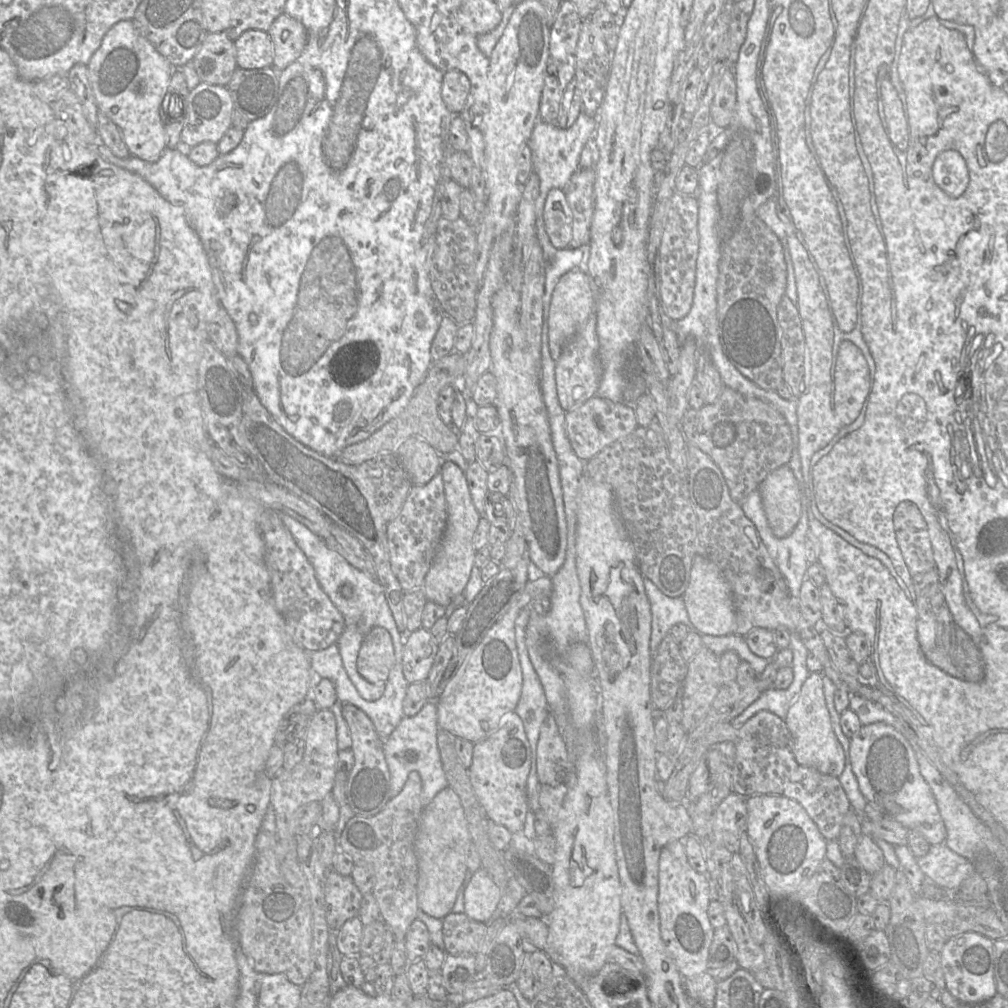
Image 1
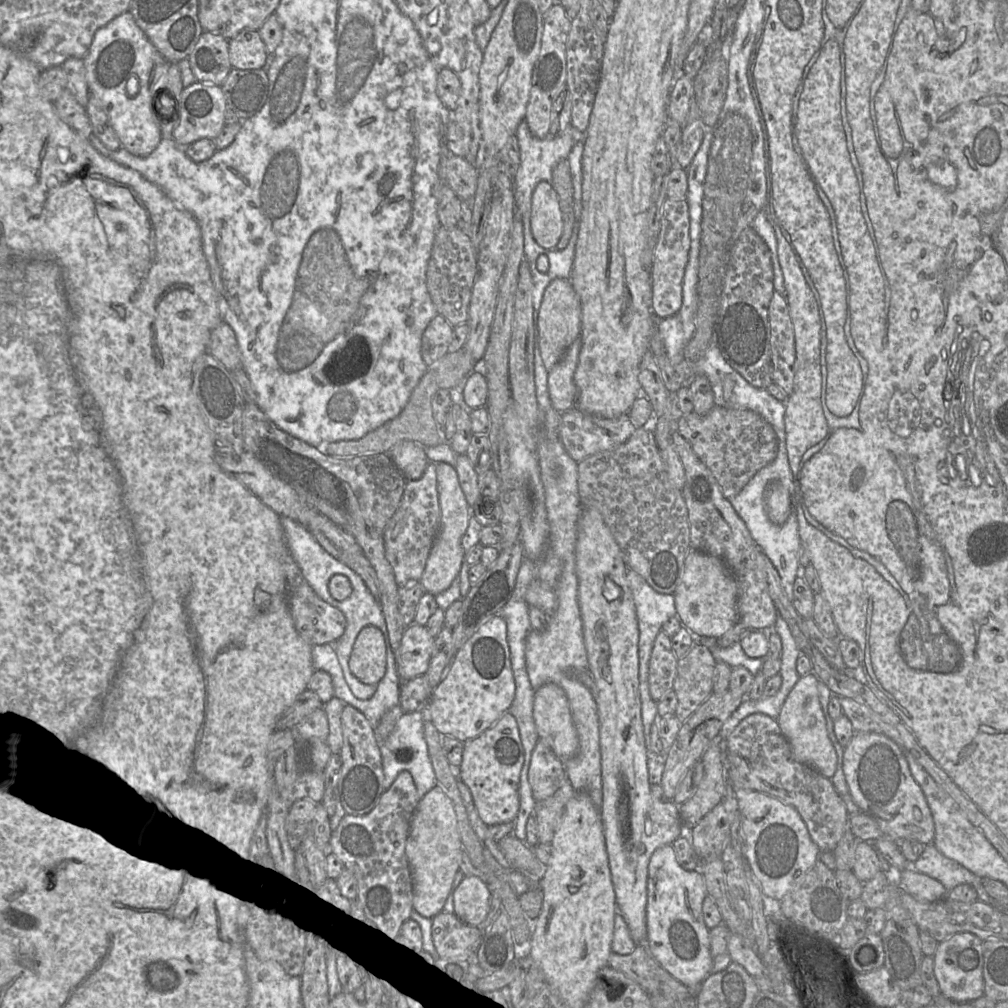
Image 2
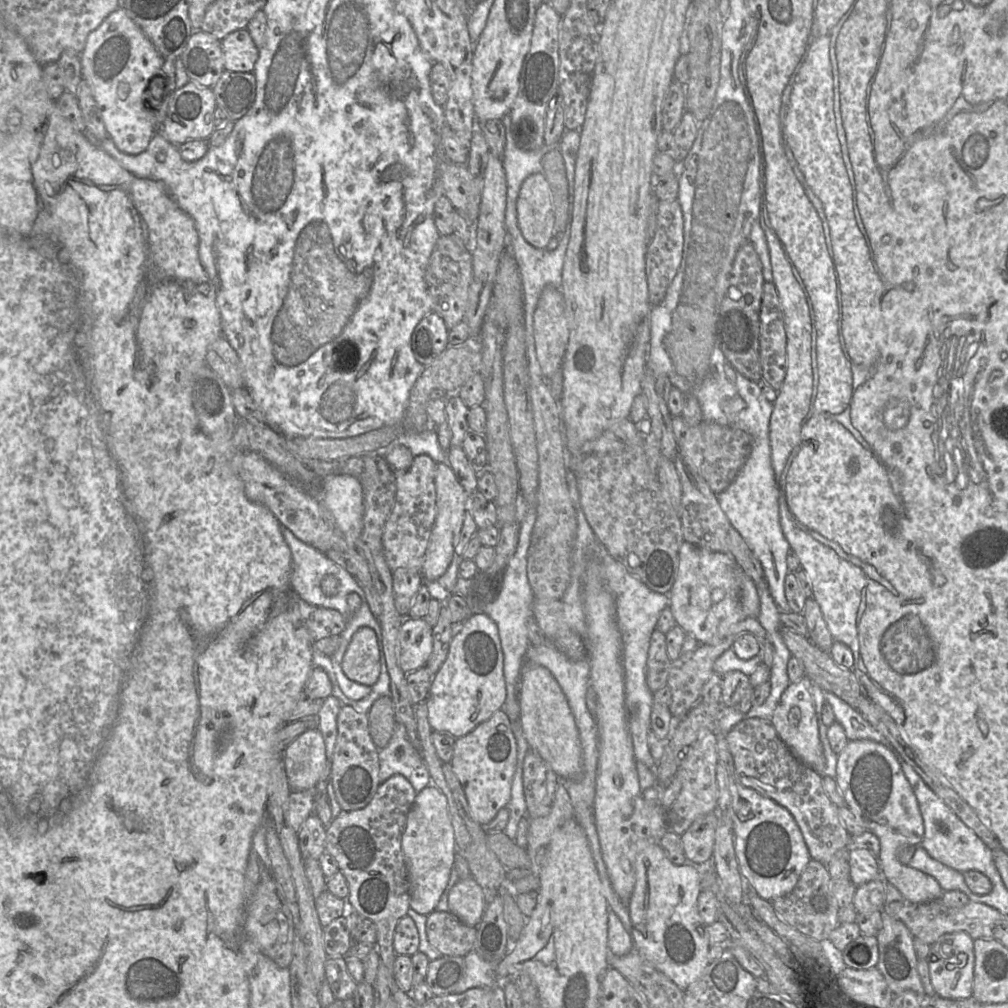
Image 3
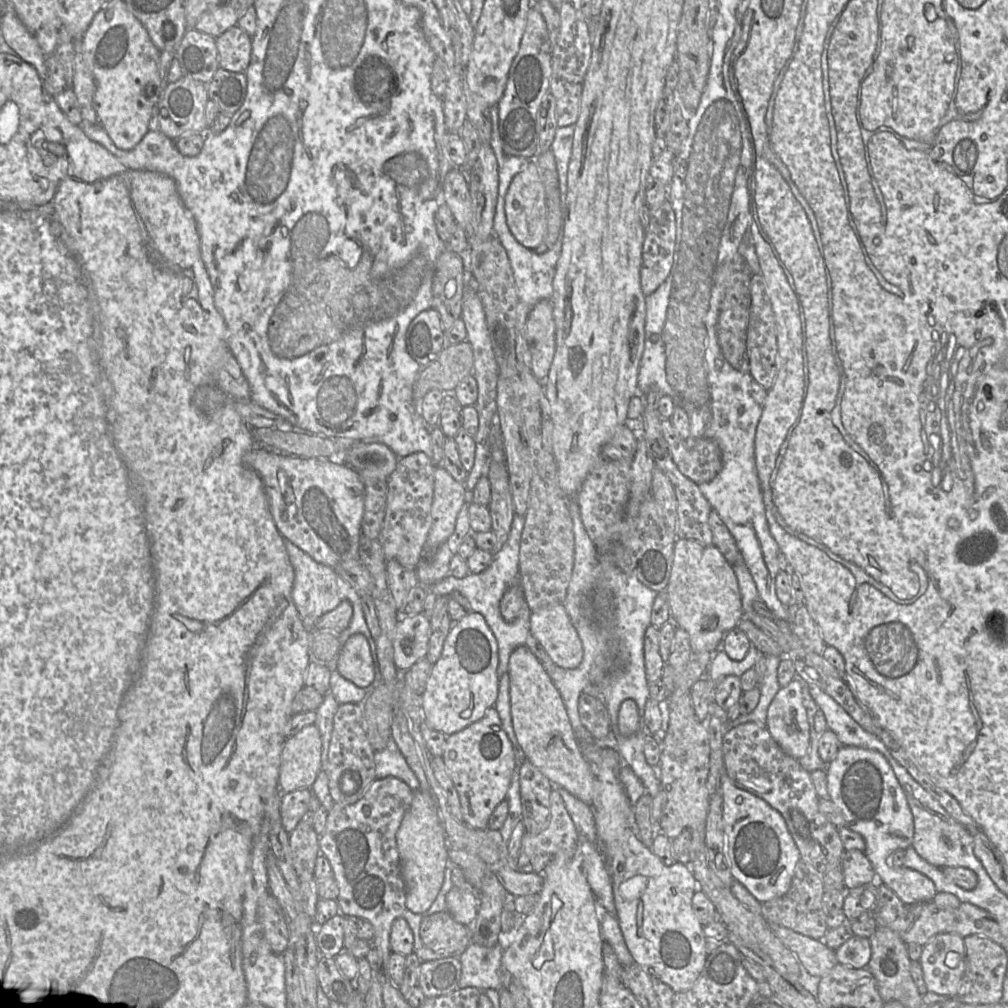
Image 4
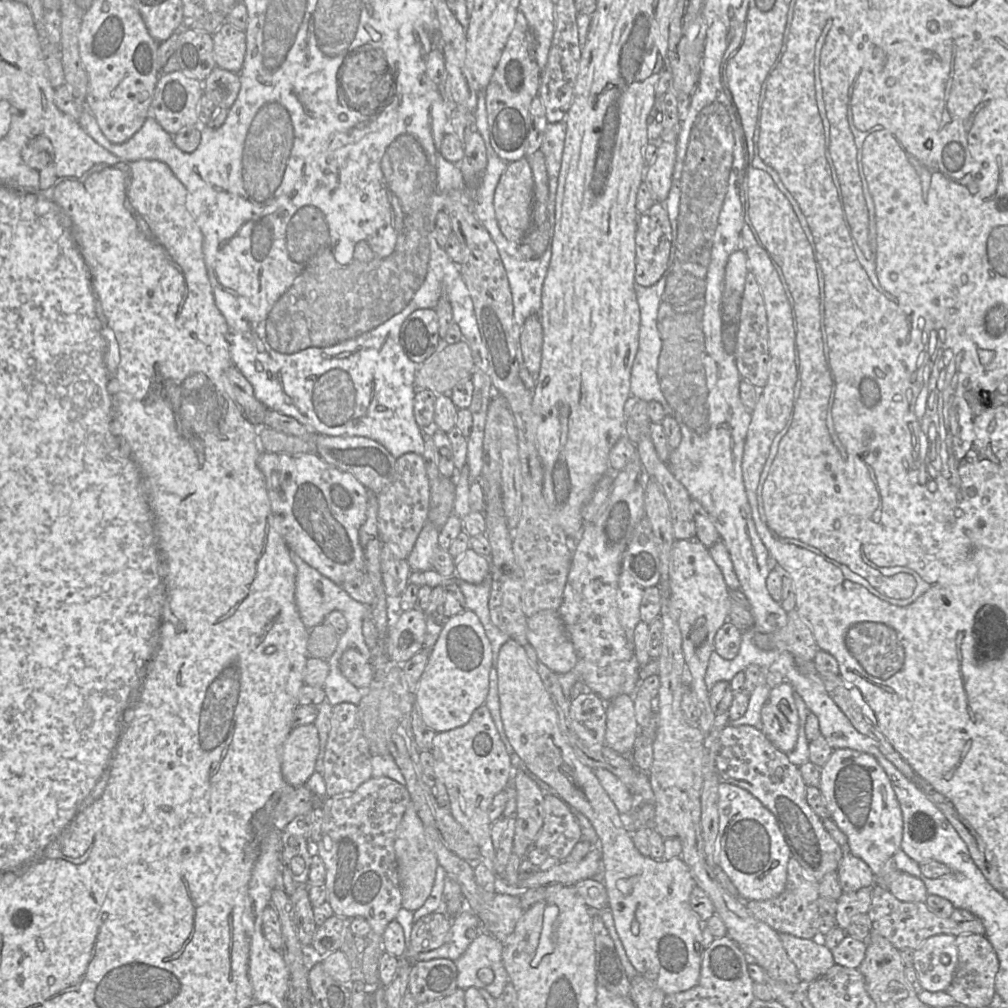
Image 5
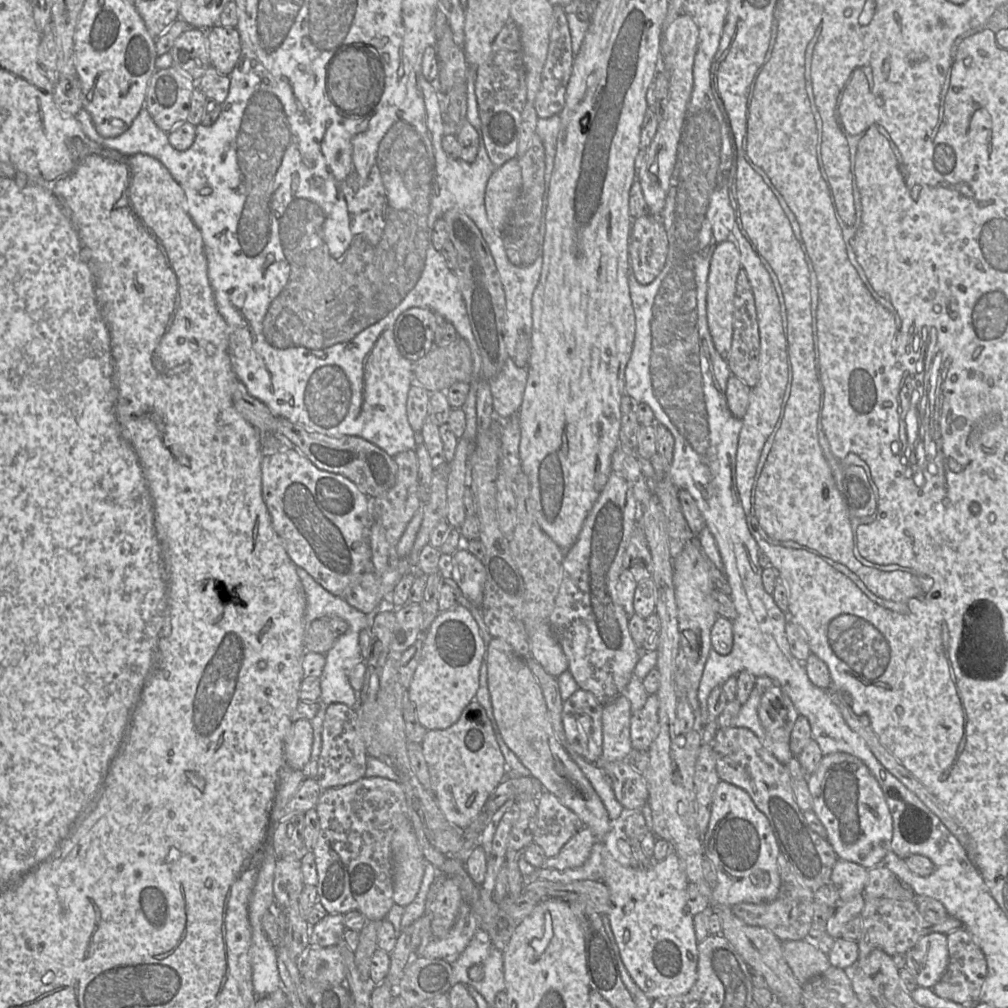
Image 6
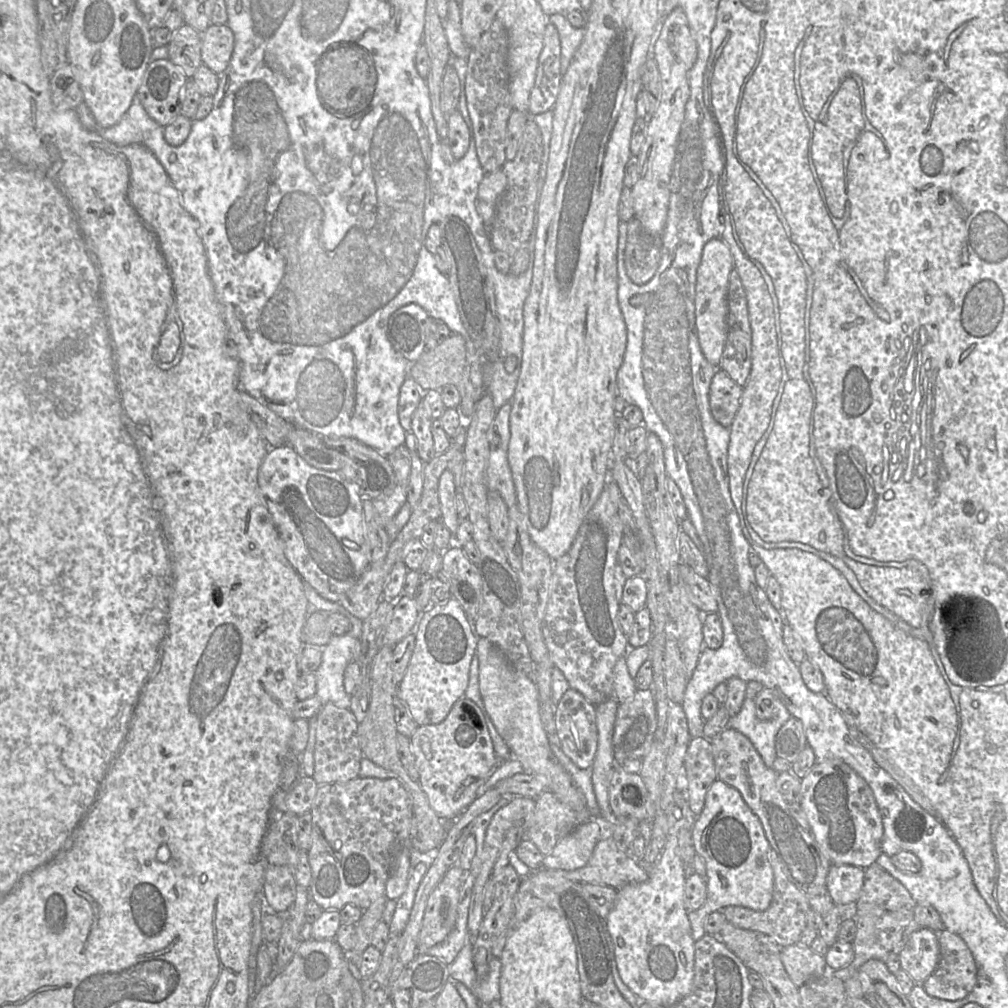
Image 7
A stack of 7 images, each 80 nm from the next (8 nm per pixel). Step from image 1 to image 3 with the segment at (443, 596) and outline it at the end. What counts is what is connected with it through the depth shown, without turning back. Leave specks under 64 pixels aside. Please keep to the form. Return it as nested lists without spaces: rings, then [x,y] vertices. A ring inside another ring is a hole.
[[[440,462],[436,464],[435,490],[436,518],[421,568],[421,575],[425,582],[435,581],[447,571],[456,555],[453,541],[461,531],[465,511],[469,505],[469,495],[457,480],[453,469],[448,463]]]

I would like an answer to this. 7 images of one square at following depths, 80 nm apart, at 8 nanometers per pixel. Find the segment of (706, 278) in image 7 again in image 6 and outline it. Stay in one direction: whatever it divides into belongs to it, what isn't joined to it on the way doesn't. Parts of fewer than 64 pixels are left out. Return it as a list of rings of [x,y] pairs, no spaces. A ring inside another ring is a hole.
[[[729,241],[717,245],[710,261],[707,280],[707,323],[715,348],[725,359],[728,358],[732,344],[733,302],[736,280],[740,271],[741,262],[738,248]]]

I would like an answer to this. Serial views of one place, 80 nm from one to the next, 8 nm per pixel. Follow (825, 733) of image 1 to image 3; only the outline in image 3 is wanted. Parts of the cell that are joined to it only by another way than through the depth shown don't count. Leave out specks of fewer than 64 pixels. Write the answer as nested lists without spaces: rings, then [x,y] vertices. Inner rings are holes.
[[[805,675],[801,680],[790,683],[781,695],[770,722],[795,758],[815,771],[821,771],[825,766],[825,758],[819,735],[818,716],[809,691],[811,685],[811,680]]]

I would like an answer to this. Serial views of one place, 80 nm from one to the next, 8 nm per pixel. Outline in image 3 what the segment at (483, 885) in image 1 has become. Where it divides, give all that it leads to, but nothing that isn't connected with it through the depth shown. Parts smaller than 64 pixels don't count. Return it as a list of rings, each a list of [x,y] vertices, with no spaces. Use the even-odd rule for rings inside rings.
[[[471,876],[458,880],[448,895],[449,912],[470,927],[478,925],[487,904],[482,888]]]

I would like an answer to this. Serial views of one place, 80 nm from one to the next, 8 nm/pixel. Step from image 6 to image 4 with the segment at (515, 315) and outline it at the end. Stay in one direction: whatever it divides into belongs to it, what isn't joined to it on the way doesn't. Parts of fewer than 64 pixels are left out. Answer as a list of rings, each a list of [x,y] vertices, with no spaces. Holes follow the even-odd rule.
[[[498,200],[493,221],[498,240],[504,247],[509,258],[518,295],[517,322],[520,336],[526,339],[526,323],[528,316],[535,305],[544,299],[550,299],[553,293],[553,278],[555,276],[556,264],[561,254],[562,242],[561,232],[557,242],[545,253],[539,254],[528,249],[514,238],[510,232],[504,211],[504,200]]]

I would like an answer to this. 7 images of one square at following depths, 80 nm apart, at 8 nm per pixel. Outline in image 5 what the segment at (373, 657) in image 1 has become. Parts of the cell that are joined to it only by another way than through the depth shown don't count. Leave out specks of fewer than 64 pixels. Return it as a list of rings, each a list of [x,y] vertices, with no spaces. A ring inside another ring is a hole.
[[[355,648],[347,649],[340,658],[340,670],[356,688],[366,691],[374,680],[374,670],[370,659],[366,659]]]

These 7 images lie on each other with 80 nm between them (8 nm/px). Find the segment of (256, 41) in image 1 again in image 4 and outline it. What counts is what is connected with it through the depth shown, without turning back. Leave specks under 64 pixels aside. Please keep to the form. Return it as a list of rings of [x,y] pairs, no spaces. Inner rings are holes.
[[[233,26],[217,37],[219,67],[231,72],[245,73],[251,60],[251,37],[238,26]]]

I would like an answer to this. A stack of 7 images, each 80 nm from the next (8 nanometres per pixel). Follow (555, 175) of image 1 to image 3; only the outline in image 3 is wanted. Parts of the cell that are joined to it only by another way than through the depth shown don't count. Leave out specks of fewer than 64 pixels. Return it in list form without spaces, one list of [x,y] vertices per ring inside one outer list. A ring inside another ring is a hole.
[[[508,130],[508,138],[501,157],[507,184],[507,197],[514,203],[515,219],[517,223],[516,202],[523,181],[531,174],[542,173],[542,157],[551,149],[558,149],[558,144],[543,145],[532,151],[523,151],[516,147],[512,134]]]

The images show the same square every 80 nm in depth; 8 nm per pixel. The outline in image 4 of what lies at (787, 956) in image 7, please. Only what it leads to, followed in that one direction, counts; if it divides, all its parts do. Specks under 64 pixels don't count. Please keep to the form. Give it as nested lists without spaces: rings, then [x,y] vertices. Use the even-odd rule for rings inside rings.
[[[768,923],[768,925],[798,959],[801,965],[799,983],[815,996],[821,978],[838,964],[835,951],[821,941],[789,928],[775,923]]]

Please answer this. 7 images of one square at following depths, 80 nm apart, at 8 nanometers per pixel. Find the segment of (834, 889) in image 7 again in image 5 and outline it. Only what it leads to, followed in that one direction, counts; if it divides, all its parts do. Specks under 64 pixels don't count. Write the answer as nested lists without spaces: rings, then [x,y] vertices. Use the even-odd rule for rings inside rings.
[[[845,852],[836,872],[844,893],[871,887],[875,882],[875,874],[867,863],[849,852]]]

